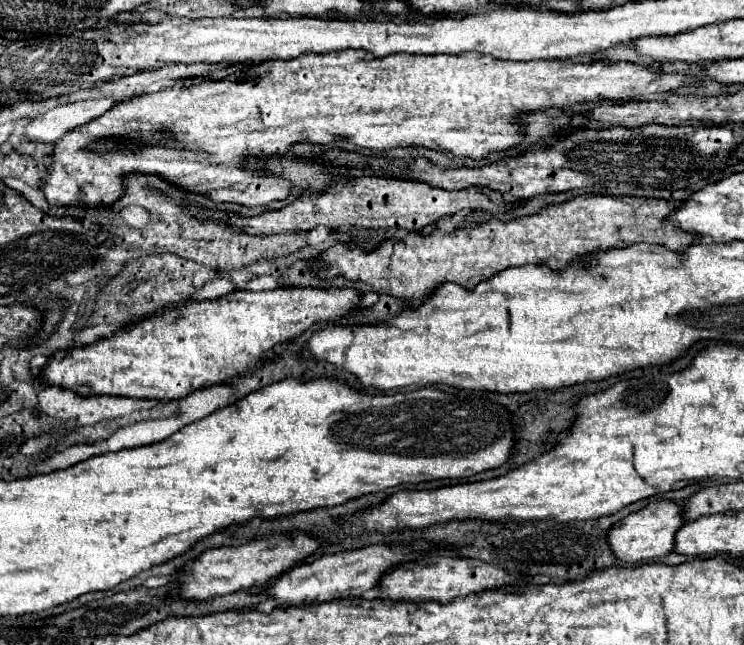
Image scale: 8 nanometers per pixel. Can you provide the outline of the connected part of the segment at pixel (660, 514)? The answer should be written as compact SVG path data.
M653 501L645 509L631 513L625 519L621 519L609 531L609 543L611 543L611 549L617 555L617 559L621 559L623 563L637 565L641 561L671 553L675 547L675 533L679 531L679 527L683 523L685 523L683 507L679 503L675 503L675 501Z

